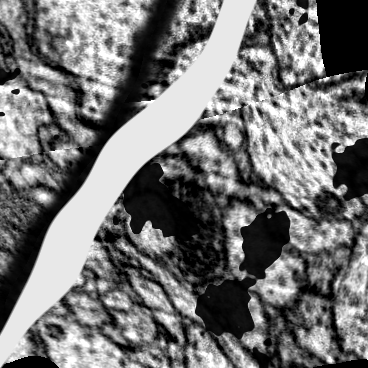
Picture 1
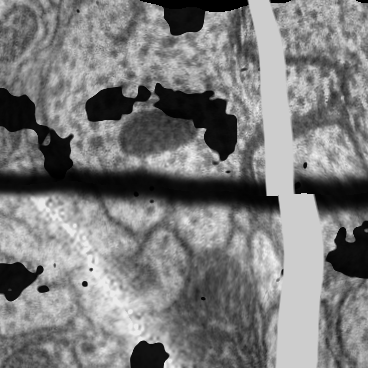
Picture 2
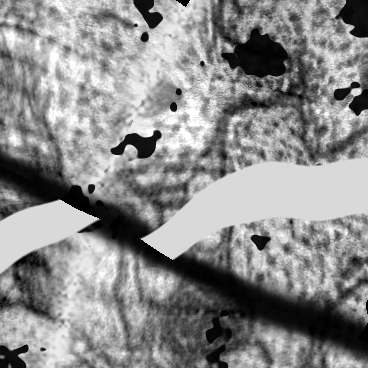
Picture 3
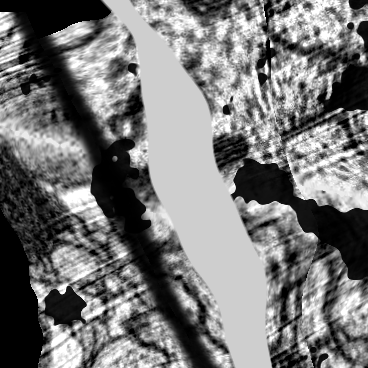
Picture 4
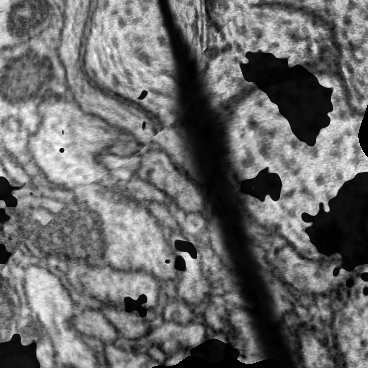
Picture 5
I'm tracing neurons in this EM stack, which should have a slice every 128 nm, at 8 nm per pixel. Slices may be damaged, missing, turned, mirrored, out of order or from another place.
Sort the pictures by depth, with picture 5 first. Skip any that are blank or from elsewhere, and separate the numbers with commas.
5, 1, 3, 4, 2

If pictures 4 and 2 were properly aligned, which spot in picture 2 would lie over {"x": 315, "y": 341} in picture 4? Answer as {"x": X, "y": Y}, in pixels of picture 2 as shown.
{"x": 263, "y": 270}

